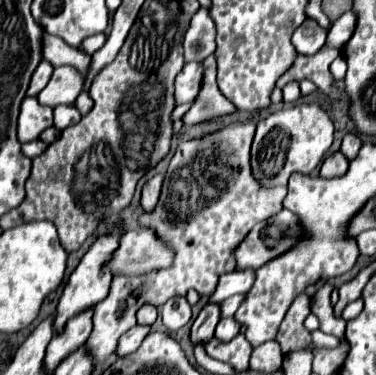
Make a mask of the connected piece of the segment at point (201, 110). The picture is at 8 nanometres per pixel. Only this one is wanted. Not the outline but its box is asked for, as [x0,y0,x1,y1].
[182,56,236,126]

